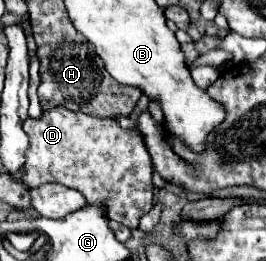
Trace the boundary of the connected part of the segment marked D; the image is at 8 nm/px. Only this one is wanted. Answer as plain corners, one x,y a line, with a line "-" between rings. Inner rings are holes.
64,106
44,110
40,118
26,118
24,130
30,136
22,176
26,186
56,182
76,188
88,202
104,202
108,218
128,228
138,228
138,220
152,210
152,162
134,130
122,130
114,118
102,120

